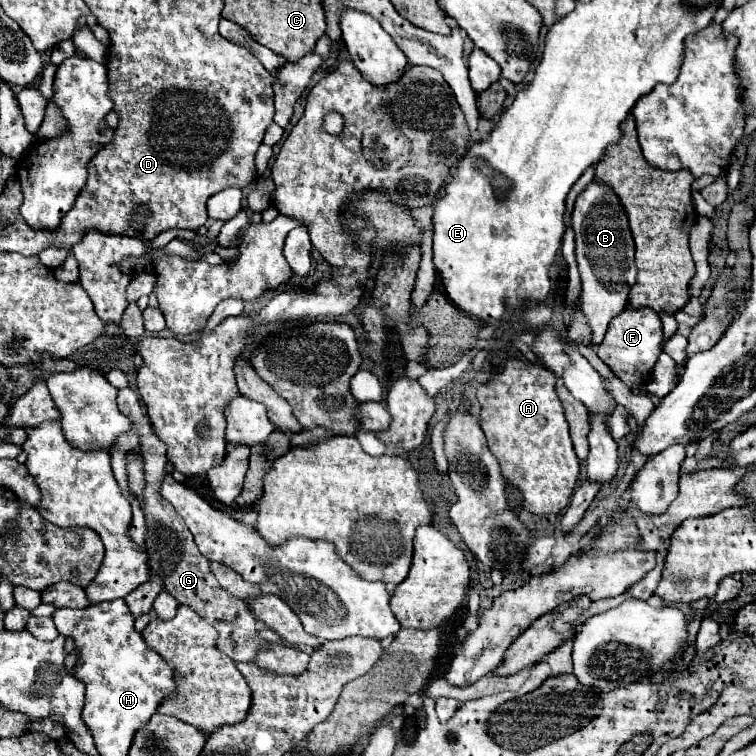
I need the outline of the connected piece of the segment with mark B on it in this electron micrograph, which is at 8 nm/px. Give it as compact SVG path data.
M592 182L576 198L572 228L576 234L576 262L582 278L580 312L590 326L592 344L600 344L610 320L626 308L630 288L636 284L638 270L634 266L634 240L620 200L608 186L598 182Z

